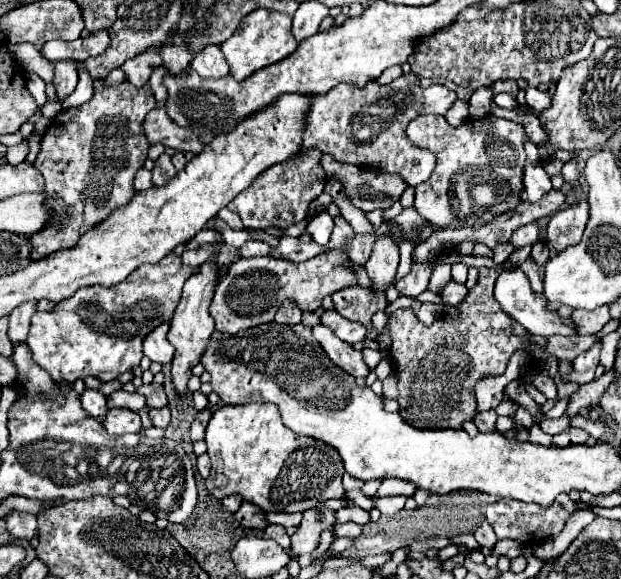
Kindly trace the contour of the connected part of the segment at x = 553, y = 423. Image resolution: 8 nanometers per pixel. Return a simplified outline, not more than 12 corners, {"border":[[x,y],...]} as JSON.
{"border":[[569,416],[543,420],[541,430],[551,436],[561,434],[569,426]]}

